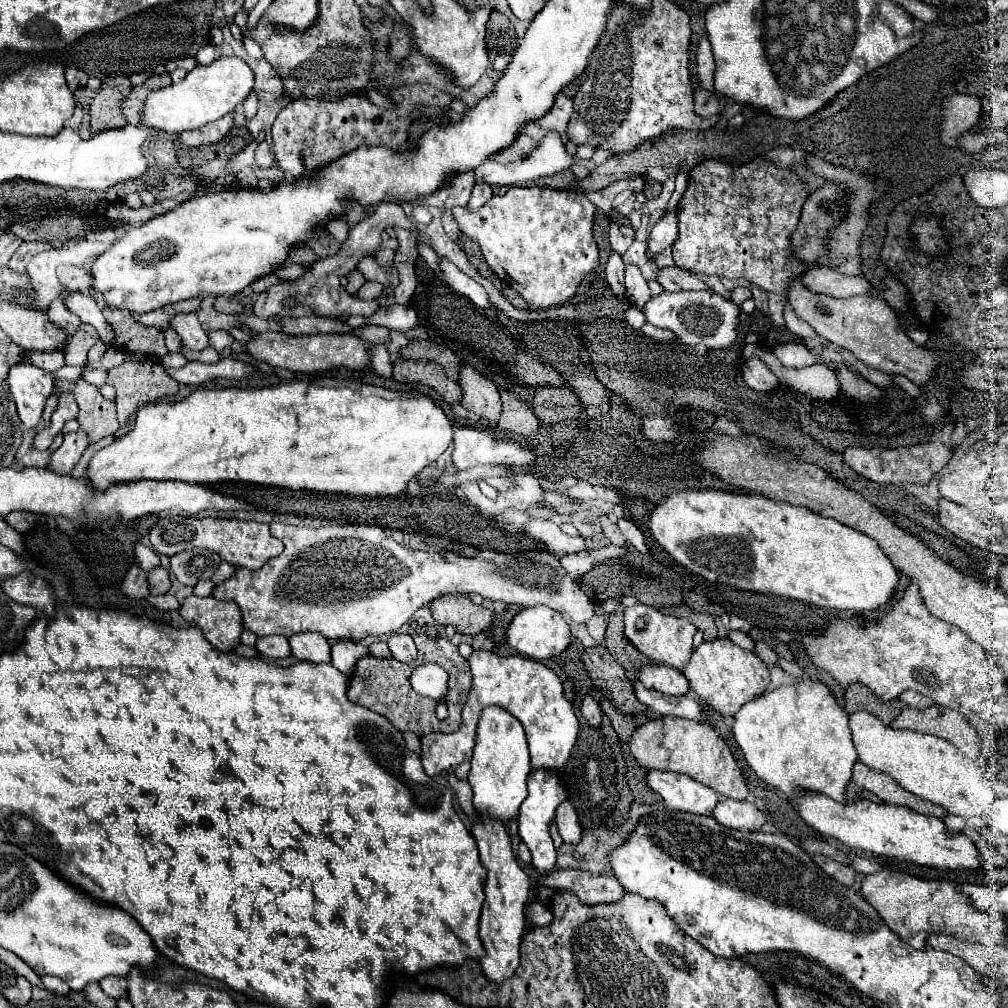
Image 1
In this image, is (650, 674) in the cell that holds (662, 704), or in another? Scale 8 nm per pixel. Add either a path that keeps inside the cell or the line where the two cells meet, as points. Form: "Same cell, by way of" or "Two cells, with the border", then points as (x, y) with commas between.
Two cells, with the border (636, 677), (643, 683), (644, 687), (660, 691), (660, 693), (663, 693), (664, 695), (680, 696), (687, 695), (689, 692), (691, 692)

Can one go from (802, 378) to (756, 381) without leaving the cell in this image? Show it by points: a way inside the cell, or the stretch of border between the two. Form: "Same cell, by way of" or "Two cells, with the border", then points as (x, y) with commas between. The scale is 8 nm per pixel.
Two cells, with the border (744, 360), (761, 359), (766, 364), (766, 367), (774, 372), (781, 386)

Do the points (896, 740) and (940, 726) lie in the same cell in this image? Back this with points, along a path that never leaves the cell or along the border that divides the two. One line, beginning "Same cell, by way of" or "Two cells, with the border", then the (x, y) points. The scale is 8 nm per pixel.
Two cells, with the border (890, 726), (897, 730), (912, 730), (918, 733), (941, 737), (958, 747), (970, 759), (976, 759), (978, 753), (980, 753)

